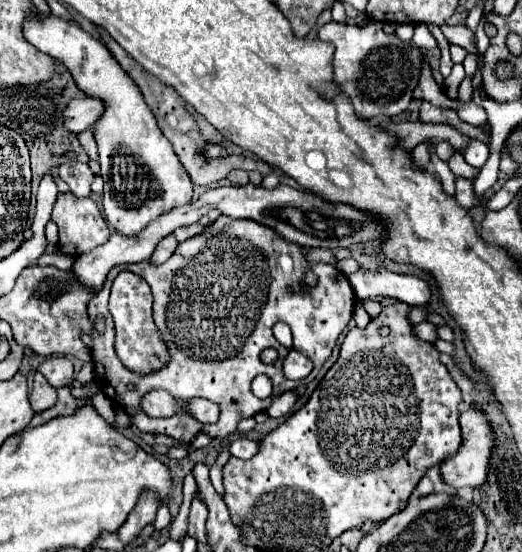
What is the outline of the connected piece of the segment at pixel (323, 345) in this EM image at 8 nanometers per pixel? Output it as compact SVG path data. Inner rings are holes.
M220 215L204 233L180 243L178 251L166 263L154 265L152 261L140 261L140 263L130 263L130 265L116 265L108 273L102 291L98 291L98 295L88 305L88 315L90 315L92 321L96 319L96 315L102 315L106 319L106 333L98 335L96 331L92 331L92 339L94 339L94 347L92 347L94 381L100 387L100 391L112 403L116 403L118 407L122 407L126 411L132 425L136 425L140 431L164 433L164 435L170 435L170 437L174 437L174 439L178 439L180 443L186 443L186 445L192 443L194 437L200 431L214 437L214 439L224 439L224 437L228 437L230 433L236 431L236 427L242 419L248 419L248 417L254 417L260 411L266 411L274 397L278 397L286 391L292 391L300 385L306 385L318 375L322 365L332 355L332 349L336 347L336 341L338 341L340 333L348 327L348 323L352 319L352 313L354 313L354 305L356 305L356 295L354 295L354 291L352 291L352 287L350 287L350 283L348 283L348 279L342 271L338 271L332 265L324 265L324 263L312 263L310 265L306 261L306 257L302 255L302 247L294 245L294 243L288 243L286 239L278 237L274 233L274 229L268 229L260 223L250 221L250 219L232 219L232 217ZM282 253L290 255L292 261L294 261L294 269L292 269L290 275L284 273L282 267L278 265L278 257ZM308 267L318 275L318 285L312 289L312 293L304 283L304 273L306 273ZM120 271L134 271L136 275L146 279L146 283L152 287L152 293L154 293L154 323L160 329L162 339L168 343L170 355L172 355L170 363L160 373L134 375L132 371L126 371L126 367L122 367L122 361L114 355L112 345L115 341L115 326L106 305L108 305L108 291L112 287L112 281ZM278 321L284 321L284 323L290 325L292 337L294 337L292 349L300 351L302 355L306 355L314 363L314 371L302 381L288 381L282 373L282 363L284 363L284 357L286 357L288 349L284 345L280 345L272 335L272 327ZM268 347L274 347L278 351L278 359L270 365L260 361L260 353ZM256 375L268 375L270 377L270 381L274 383L272 397L258 399L258 397L252 395L250 385L252 385L252 379ZM128 383L134 383L136 389L128 391L128 387L126 387ZM152 389L168 389L176 399L180 399L184 403L192 397L210 399L212 403L216 403L220 407L220 419L212 425L202 425L186 413L180 413L180 415L174 415L174 417L168 417L168 419L148 417L140 407L140 399Z

